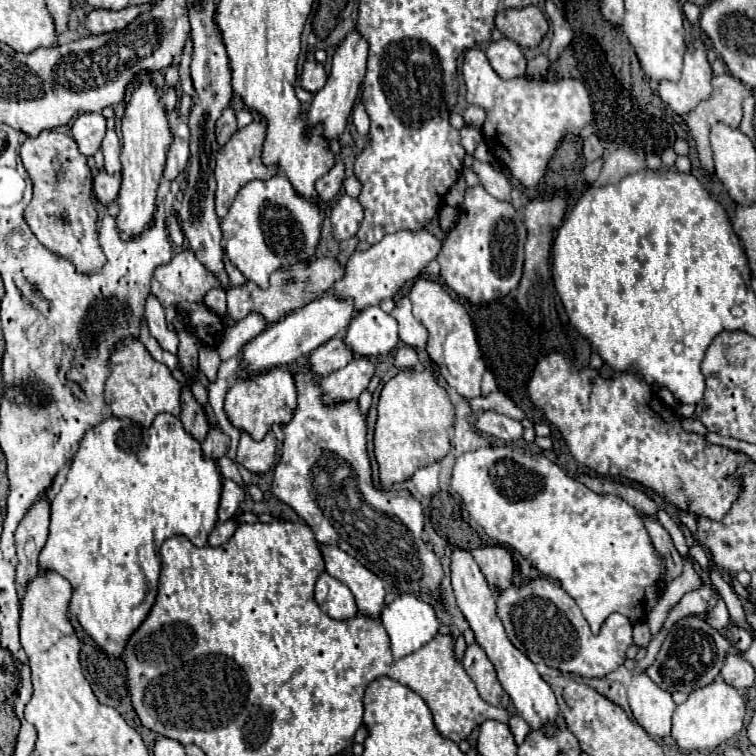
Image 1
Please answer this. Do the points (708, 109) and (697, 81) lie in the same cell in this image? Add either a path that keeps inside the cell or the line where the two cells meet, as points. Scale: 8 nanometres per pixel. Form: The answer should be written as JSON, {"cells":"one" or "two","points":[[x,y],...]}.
{"cells":"two","points":[[684,119],[699,102],[710,98],[712,92],[711,80],[714,76]]}

